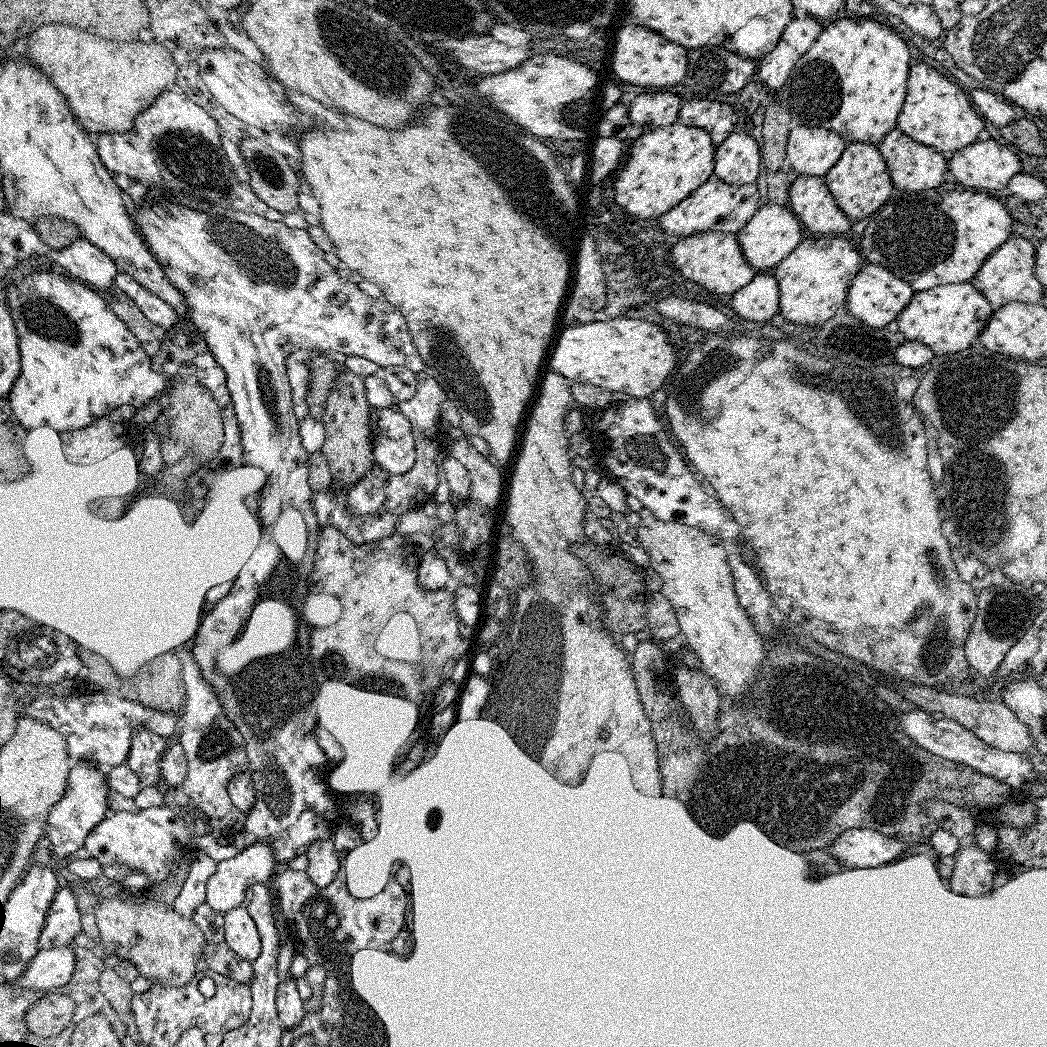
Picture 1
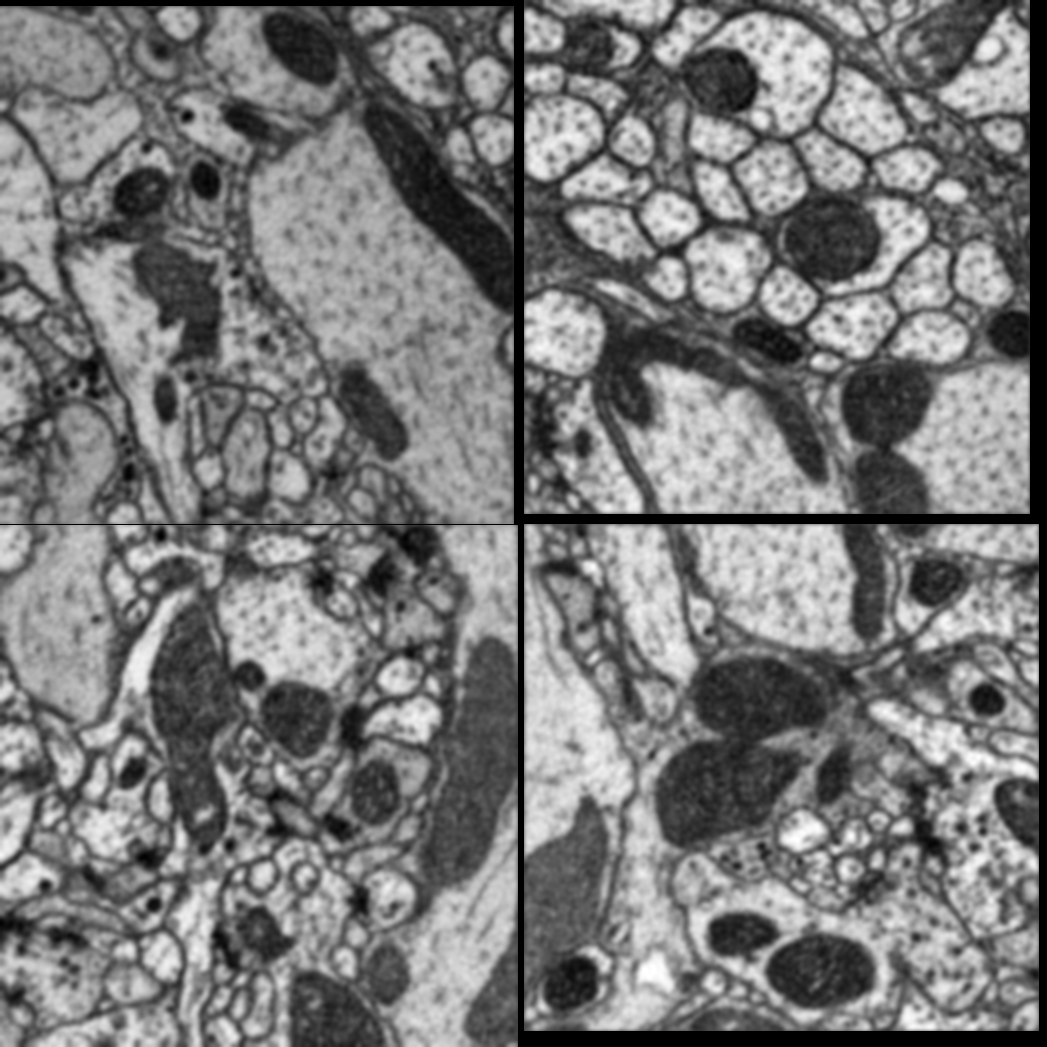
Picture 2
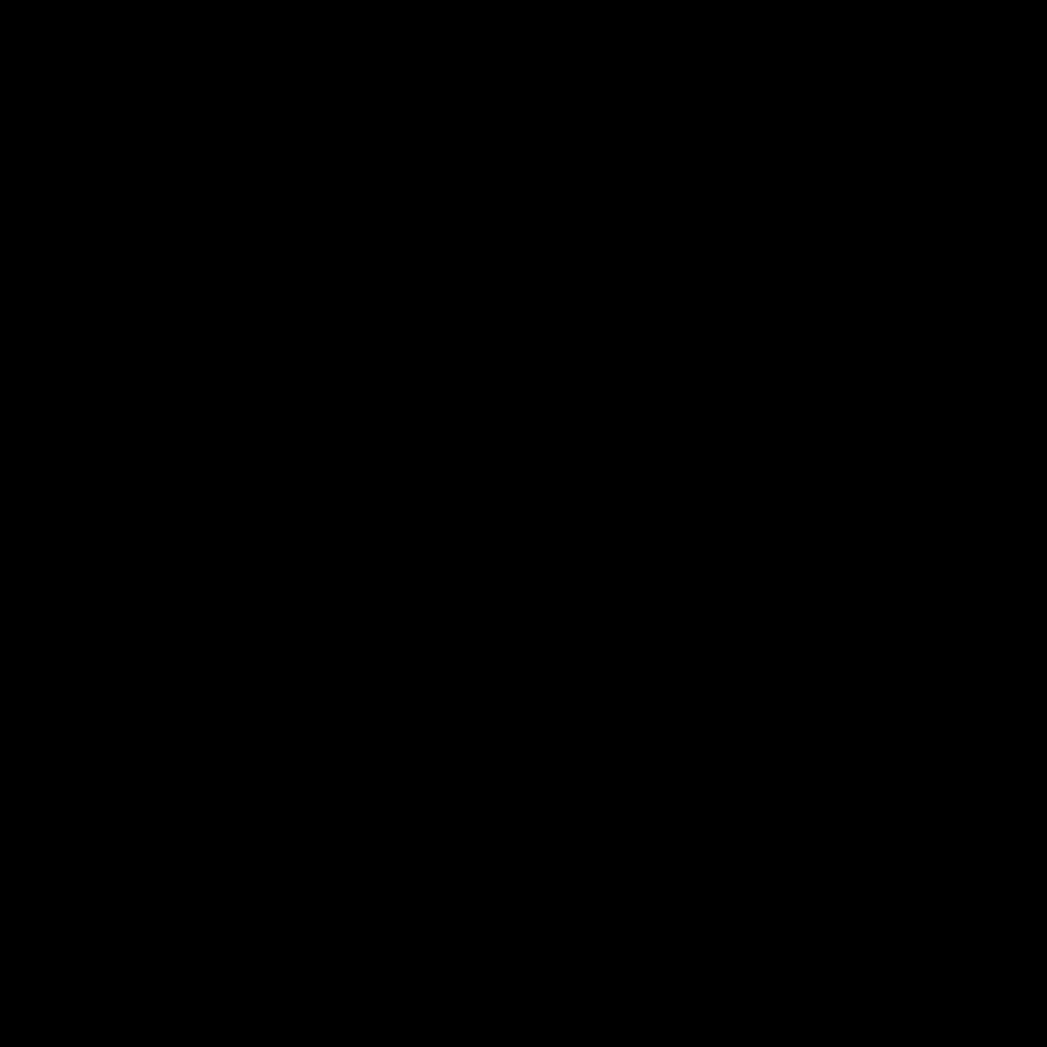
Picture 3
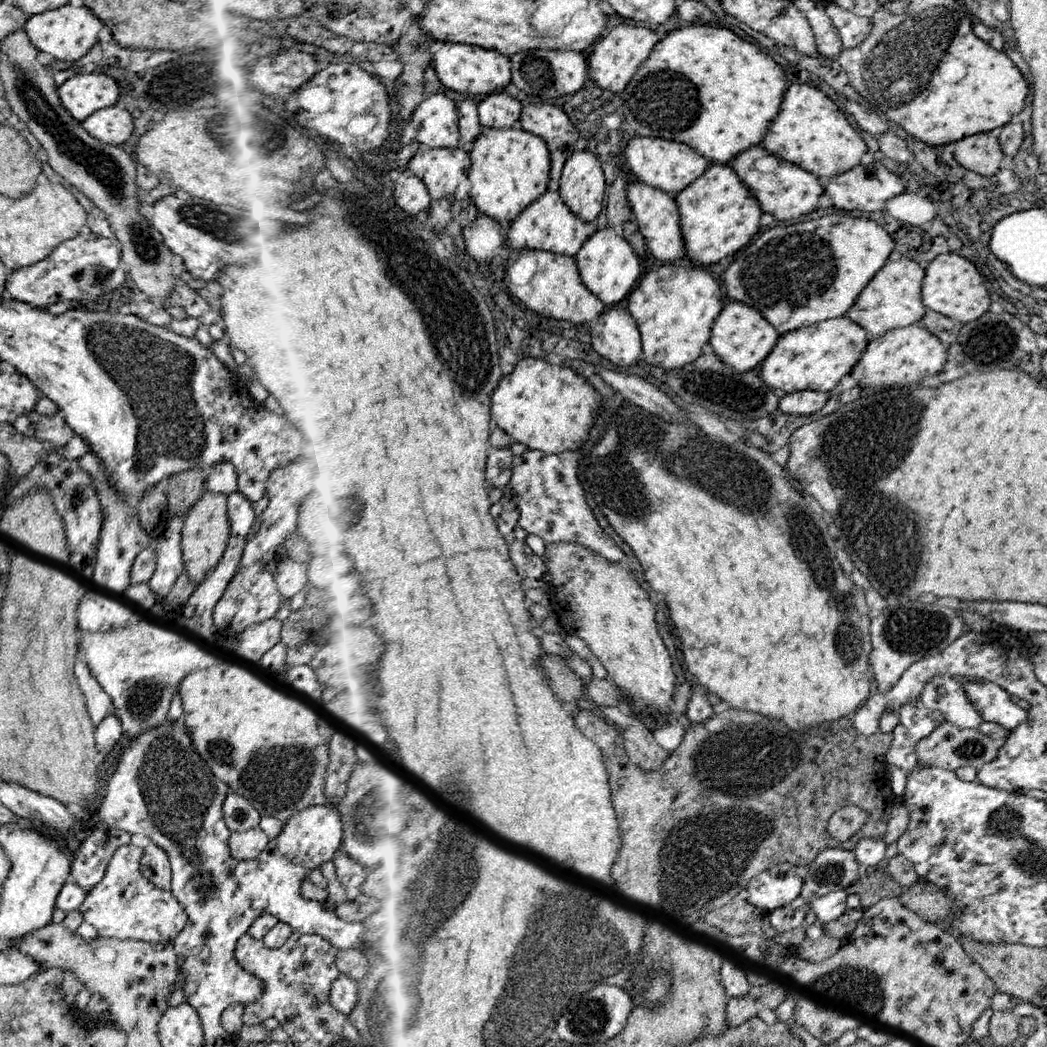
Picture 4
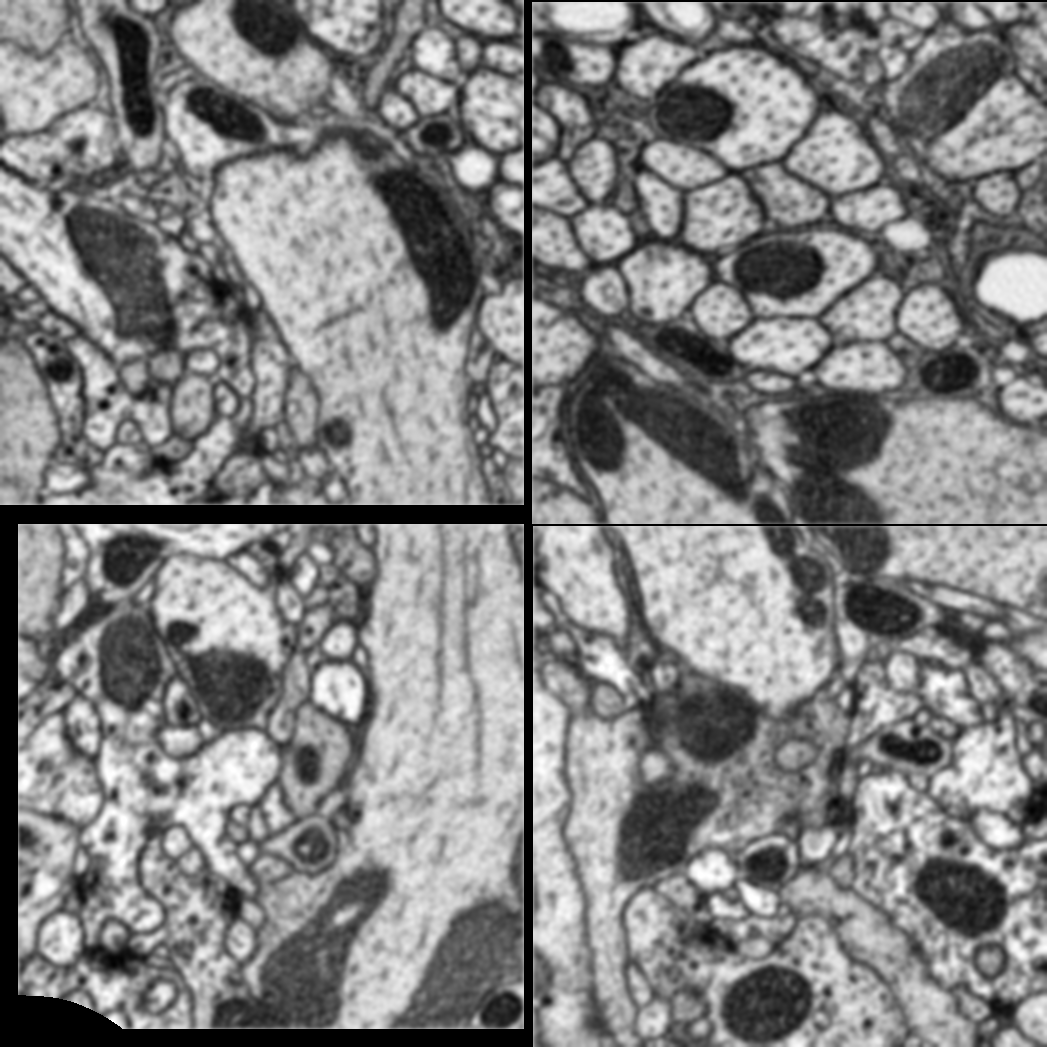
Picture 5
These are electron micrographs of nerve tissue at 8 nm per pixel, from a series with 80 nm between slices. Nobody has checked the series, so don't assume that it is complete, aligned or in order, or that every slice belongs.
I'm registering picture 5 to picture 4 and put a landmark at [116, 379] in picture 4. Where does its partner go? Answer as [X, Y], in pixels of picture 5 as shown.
[95, 272]

